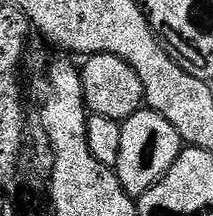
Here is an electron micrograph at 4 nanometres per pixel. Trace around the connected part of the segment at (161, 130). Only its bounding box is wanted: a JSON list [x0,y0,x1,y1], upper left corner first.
[114,109,182,197]

